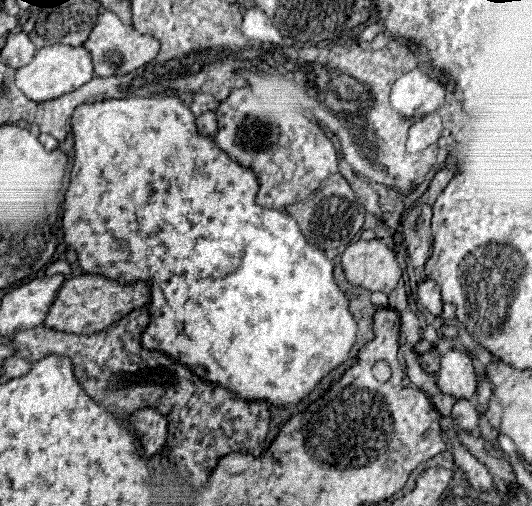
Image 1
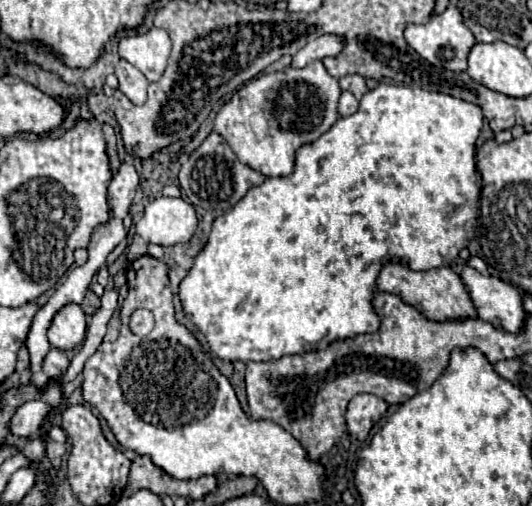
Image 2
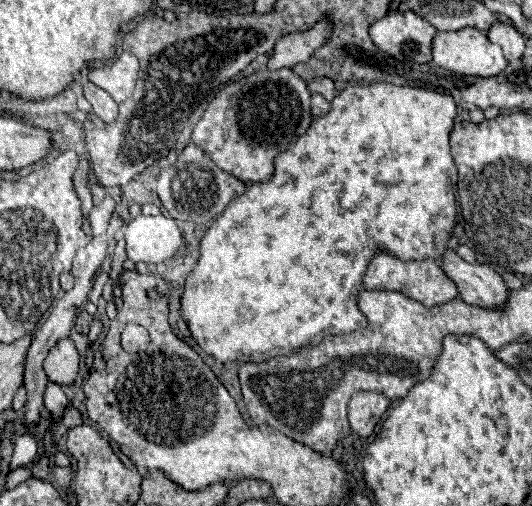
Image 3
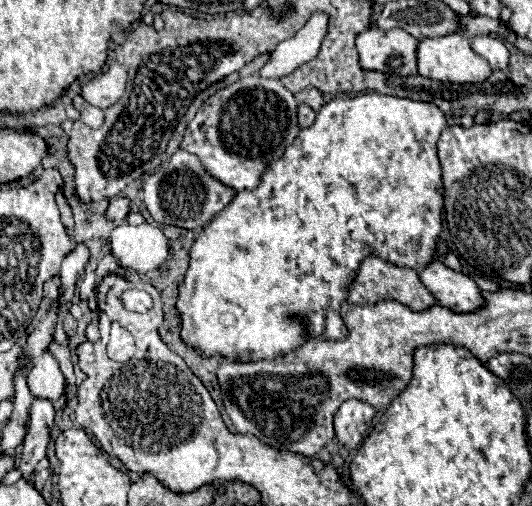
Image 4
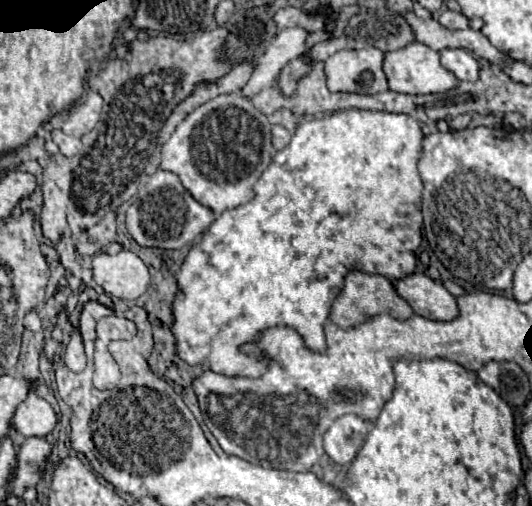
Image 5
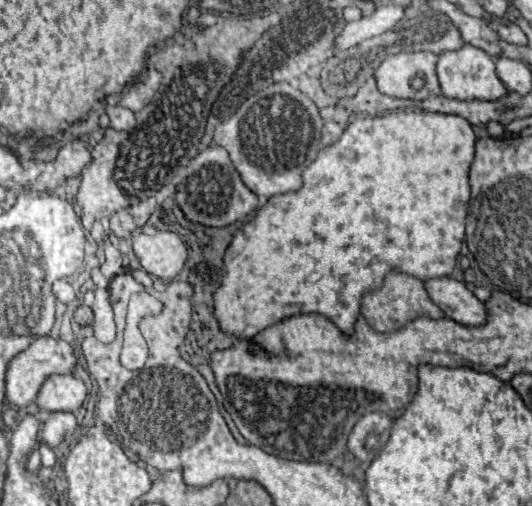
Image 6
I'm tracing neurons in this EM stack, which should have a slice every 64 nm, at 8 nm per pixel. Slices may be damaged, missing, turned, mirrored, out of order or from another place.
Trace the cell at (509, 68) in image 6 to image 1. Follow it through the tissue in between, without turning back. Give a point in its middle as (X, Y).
(17, 52)

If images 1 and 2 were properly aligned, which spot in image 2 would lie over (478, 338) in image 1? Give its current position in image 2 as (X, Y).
(50, 279)

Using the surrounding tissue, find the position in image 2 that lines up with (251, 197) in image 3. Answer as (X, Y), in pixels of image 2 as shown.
(271, 189)

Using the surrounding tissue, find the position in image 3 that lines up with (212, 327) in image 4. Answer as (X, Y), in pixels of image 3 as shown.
(226, 319)

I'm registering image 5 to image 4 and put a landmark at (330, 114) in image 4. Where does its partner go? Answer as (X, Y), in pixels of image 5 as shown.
(305, 133)

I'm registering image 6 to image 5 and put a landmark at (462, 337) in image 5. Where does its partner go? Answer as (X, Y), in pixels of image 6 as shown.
(494, 347)

